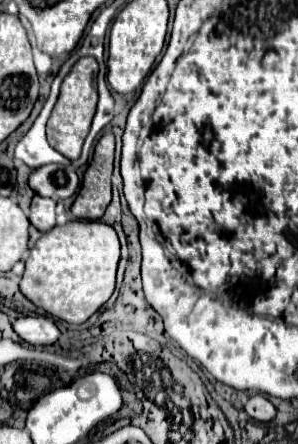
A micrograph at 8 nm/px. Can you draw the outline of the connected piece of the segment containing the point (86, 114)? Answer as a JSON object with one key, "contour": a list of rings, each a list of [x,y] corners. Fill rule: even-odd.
{"contour":[[[81,57],[73,69],[69,71],[69,75],[63,79],[61,83],[61,93],[59,99],[55,103],[55,109],[47,121],[47,141],[53,149],[57,149],[61,155],[65,155],[67,159],[75,161],[79,159],[83,141],[89,133],[95,109],[97,109],[97,61],[93,57]]]}

